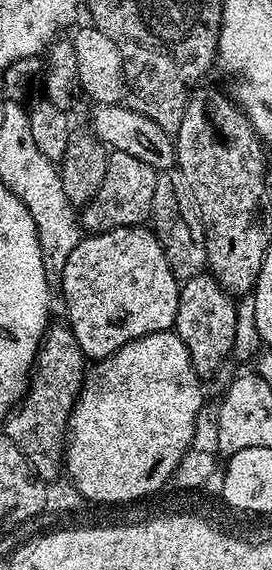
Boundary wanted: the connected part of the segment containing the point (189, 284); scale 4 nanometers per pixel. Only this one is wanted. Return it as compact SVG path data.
M209 272L197 274L181 283L172 329L180 336L180 340L184 340L192 368L203 380L209 379L209 374L216 373L234 350L234 341L238 338L238 310L234 302L231 294Z

